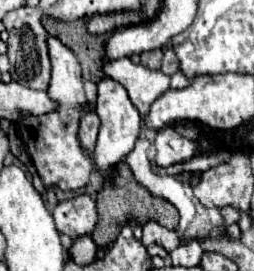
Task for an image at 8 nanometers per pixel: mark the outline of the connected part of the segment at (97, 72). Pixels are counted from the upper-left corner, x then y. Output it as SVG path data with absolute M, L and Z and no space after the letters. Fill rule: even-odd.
M49 16L41 18L45 30L59 38L67 48L71 48L83 68L83 78L99 82L103 76L103 46L105 36L93 36L87 32L85 22L49 22Z

